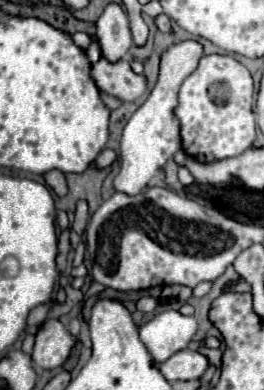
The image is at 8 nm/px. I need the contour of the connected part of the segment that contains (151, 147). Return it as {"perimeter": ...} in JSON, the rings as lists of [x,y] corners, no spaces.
{"perimeter":[[[192,40],[174,44],[162,54],[160,76],[158,76],[154,90],[150,92],[146,102],[134,112],[134,116],[128,120],[128,124],[124,126],[124,132],[122,132],[120,172],[114,178],[114,188],[118,192],[136,196],[140,190],[146,188],[148,180],[156,174],[156,170],[160,170],[174,156],[176,150],[180,150],[178,118],[174,116],[174,108],[178,106],[178,90],[180,90],[184,78],[194,72],[200,58],[202,58],[202,46]]]}

